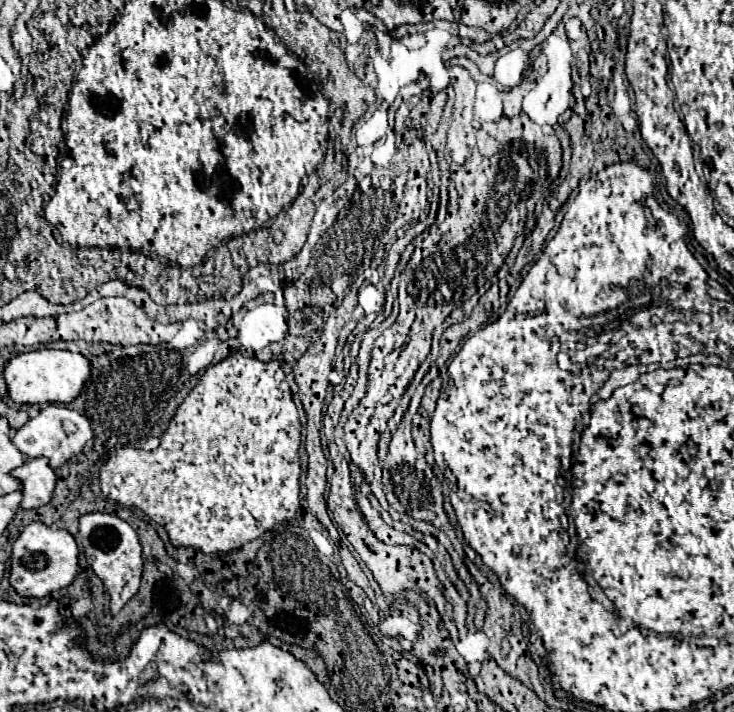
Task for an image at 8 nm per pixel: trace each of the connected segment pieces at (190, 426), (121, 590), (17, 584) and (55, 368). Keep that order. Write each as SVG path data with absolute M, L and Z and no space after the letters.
M235 353L205 371L201 383L197 387L193 387L193 391L187 395L187 399L177 409L175 417L169 423L169 429L165 431L165 435L161 439L161 445L155 451L143 451L143 449L133 449L133 447L121 447L115 451L115 455L101 467L101 477L99 477L101 491L109 499L119 501L125 507L141 509L147 517L151 517L155 523L165 527L173 547L183 545L183 547L195 547L203 553L217 553L217 551L229 553L233 549L239 549L243 543L257 539L261 533L265 533L273 525L277 525L285 519L291 519L297 513L297 509L299 509L299 475L301 475L299 455L297 455L299 443L301 443L301 423L299 423L297 407L293 403L292 393L285 381L285 373L283 373L281 365L277 361L261 363L259 359L249 359L249 357L243 357L241 353Z
M89 513L79 519L79 533L83 537L83 549L89 565L111 593L111 613L119 613L123 605L137 593L143 571L139 535L129 523L109 513Z
M41 521L29 523L13 543L11 585L23 597L45 597L51 591L71 585L79 571L79 549L73 535L65 529L51 529Z
M41 349L31 353L21 353L13 357L3 377L9 387L9 395L15 403L71 403L81 393L83 385L91 377L91 363L85 355L73 351L57 351L57 349Z

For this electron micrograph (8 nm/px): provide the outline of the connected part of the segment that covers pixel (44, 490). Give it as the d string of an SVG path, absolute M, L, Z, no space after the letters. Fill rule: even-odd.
M43 457L27 459L27 463L15 471L11 471L11 475L21 479L21 483L23 483L23 489L21 489L23 491L23 501L21 501L23 509L41 507L51 501L51 495L53 495L55 483L57 483L57 475L49 467L47 459L43 459Z

